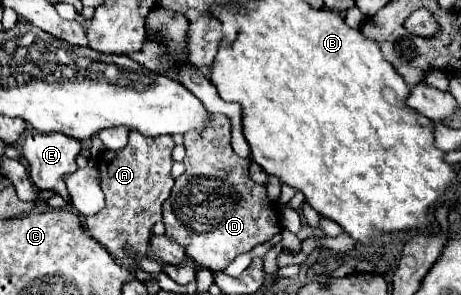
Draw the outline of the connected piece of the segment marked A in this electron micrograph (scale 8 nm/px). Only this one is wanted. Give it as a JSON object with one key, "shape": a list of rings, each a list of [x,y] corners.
{"shape":[[[133,131],[129,133],[129,143],[121,151],[103,151],[97,157],[97,167],[99,167],[99,179],[101,179],[101,189],[105,193],[107,205],[101,209],[97,215],[91,215],[85,219],[85,227],[91,233],[95,241],[99,241],[119,263],[127,263],[131,255],[127,253],[127,247],[135,255],[147,255],[149,251],[149,239],[151,239],[151,229],[157,221],[161,221],[161,205],[167,201],[173,189],[173,177],[171,177],[171,151],[175,143],[171,137],[143,137],[141,133]]]}

